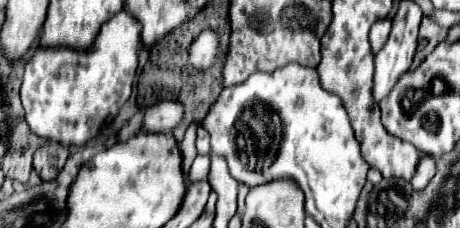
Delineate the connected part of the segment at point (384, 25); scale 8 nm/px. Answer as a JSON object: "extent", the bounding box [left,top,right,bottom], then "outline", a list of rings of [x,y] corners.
{"extent":[370,16,390,54],"outline":[[[388,16],[382,18],[382,20],[376,20],[372,24],[372,28],[370,28],[370,44],[372,44],[374,54],[384,46],[388,34],[390,34],[390,18]]]}

